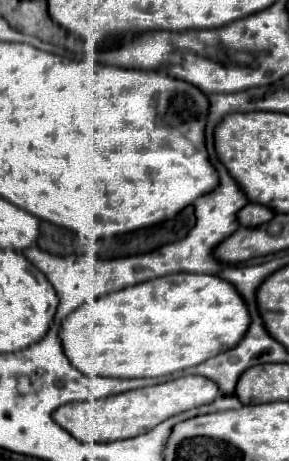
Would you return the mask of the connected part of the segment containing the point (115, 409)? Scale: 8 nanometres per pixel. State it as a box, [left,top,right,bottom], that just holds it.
[53,376,221,442]

